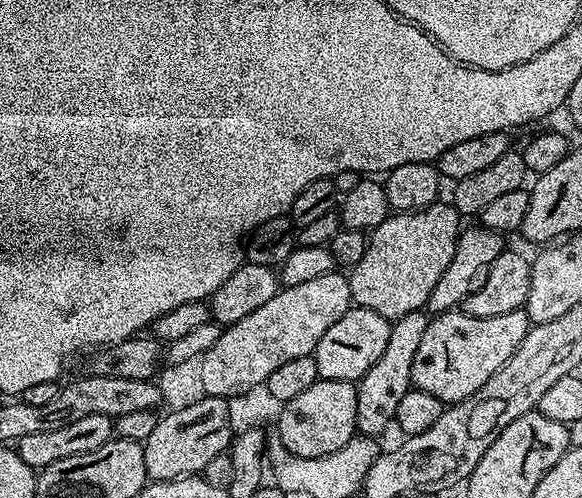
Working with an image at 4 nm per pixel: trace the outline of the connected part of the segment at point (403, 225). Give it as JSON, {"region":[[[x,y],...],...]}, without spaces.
{"region":[[[447,201],[430,203],[420,211],[388,214],[387,219],[370,232],[365,257],[361,257],[361,261],[357,261],[357,265],[350,268],[352,304],[373,309],[373,313],[381,313],[381,317],[392,321],[405,317],[405,313],[424,310],[429,301],[429,293],[433,293],[433,285],[441,281],[441,273],[445,273],[445,269],[449,269],[449,261],[453,261],[460,230],[461,216]]]}

